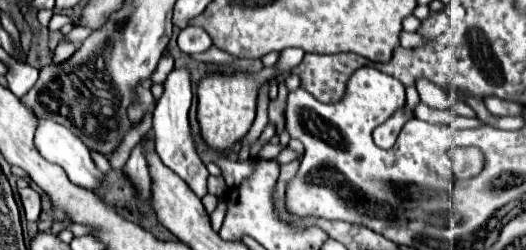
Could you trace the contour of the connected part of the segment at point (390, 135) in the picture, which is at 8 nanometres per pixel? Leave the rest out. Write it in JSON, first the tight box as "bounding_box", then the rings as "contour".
{"bounding_box":[372,107,412,149],"contour":[[[406,107],[398,109],[386,123],[382,123],[380,127],[374,129],[374,133],[372,133],[374,143],[376,143],[378,147],[382,147],[382,149],[390,149],[390,147],[396,143],[396,137],[398,137],[398,133],[400,133],[400,129],[404,127],[404,123],[406,123],[410,117],[412,117],[412,113],[410,113]]]}

